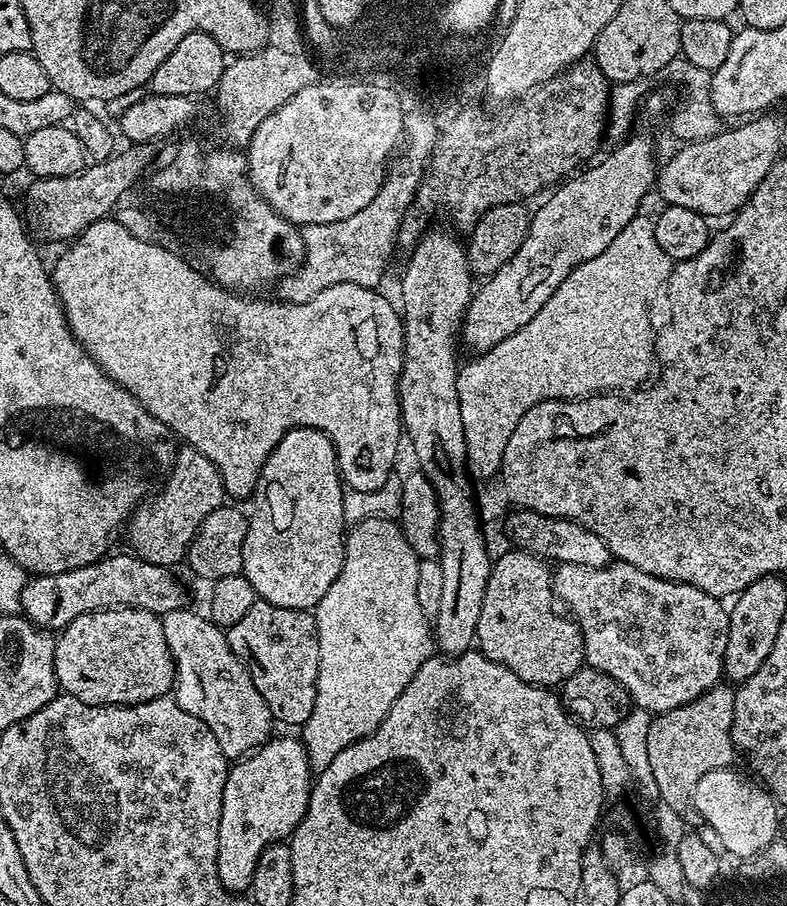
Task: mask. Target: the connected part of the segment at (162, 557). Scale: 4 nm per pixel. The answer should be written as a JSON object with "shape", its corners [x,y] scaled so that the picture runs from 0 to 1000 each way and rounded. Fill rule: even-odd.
{"shape":[[[238,492],[225,498],[213,528],[208,543],[199,545],[194,556],[184,555],[168,566],[160,579],[160,588],[163,587],[164,598],[173,604],[169,606],[184,618],[217,628],[219,623],[227,618],[230,621],[238,615],[239,604],[244,602],[262,567],[286,560],[287,544],[285,529],[280,526],[272,510]]]}

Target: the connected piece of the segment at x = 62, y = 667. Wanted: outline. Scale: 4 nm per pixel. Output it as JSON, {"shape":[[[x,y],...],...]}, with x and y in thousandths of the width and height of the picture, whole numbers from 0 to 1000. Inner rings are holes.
{"shape":[[[141,671],[94,682],[70,703],[71,754],[105,777],[179,777],[212,769],[224,753],[219,730],[206,700],[206,683],[174,671]]]}

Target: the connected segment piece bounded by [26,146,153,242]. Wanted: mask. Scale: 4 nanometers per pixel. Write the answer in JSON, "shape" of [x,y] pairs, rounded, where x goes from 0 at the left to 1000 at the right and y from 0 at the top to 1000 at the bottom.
{"shape":[[[163,161],[159,168],[149,167],[137,177],[113,180],[97,193],[42,198],[33,216],[38,236],[36,249],[42,259],[84,267],[95,264],[119,244],[133,242],[158,221],[156,216],[182,196],[183,189],[186,194],[193,166],[188,161]]]}

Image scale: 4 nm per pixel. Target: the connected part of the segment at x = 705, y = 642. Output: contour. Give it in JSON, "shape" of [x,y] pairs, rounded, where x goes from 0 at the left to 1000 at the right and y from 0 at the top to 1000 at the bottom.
{"shape":[[[779,620],[756,627],[755,625],[729,625],[728,623],[713,623],[701,634],[703,659],[719,672],[720,679],[732,685],[737,692],[737,699],[742,705],[742,727],[746,736],[757,737],[765,744],[775,744],[780,753],[785,753],[803,769],[809,783],[818,783],[827,788],[850,786],[861,779],[872,779],[872,775],[882,775],[897,762],[916,754],[920,740],[920,723],[922,722],[922,704],[925,703],[925,671],[911,659],[897,656],[897,651],[887,651],[887,647],[869,645],[865,640],[842,640],[840,636],[821,634],[811,629],[811,625]]]}

